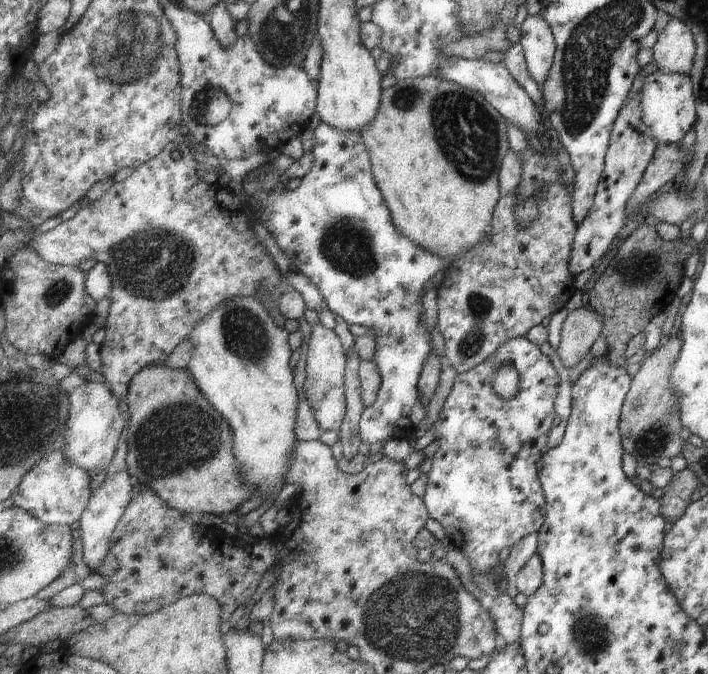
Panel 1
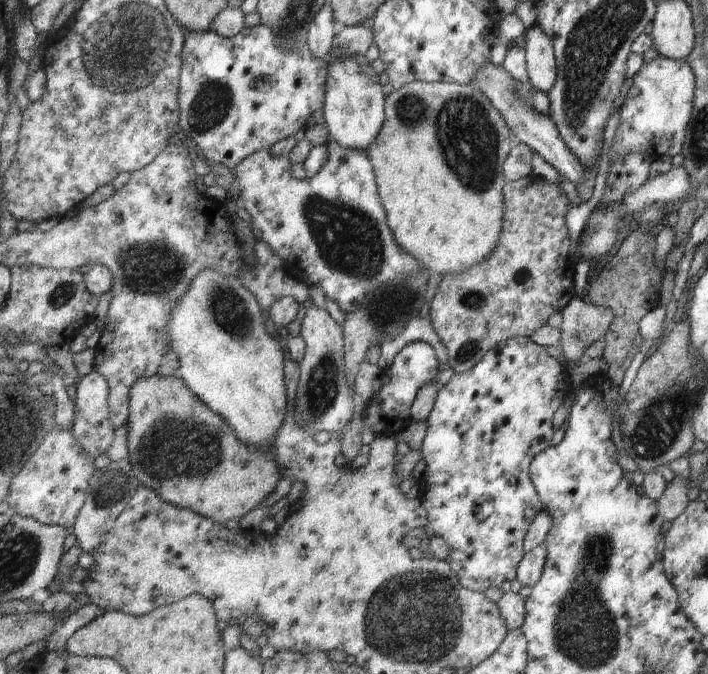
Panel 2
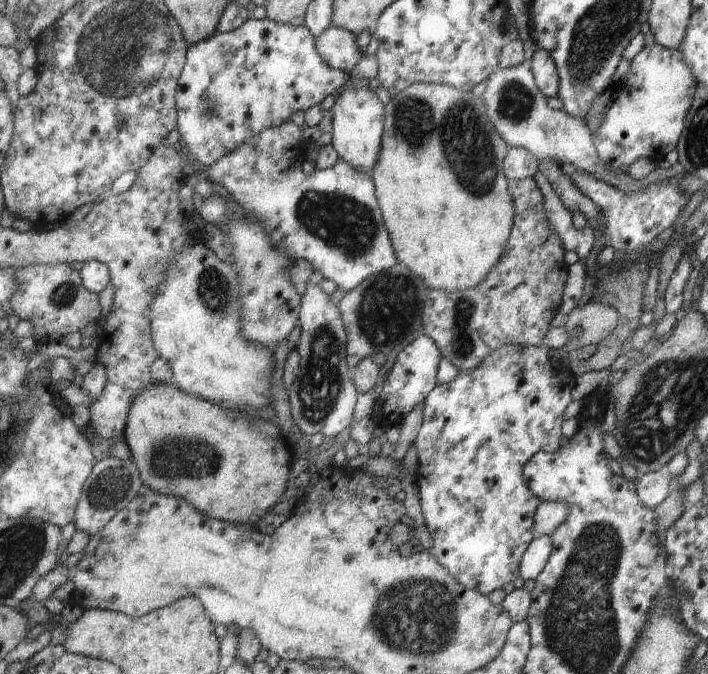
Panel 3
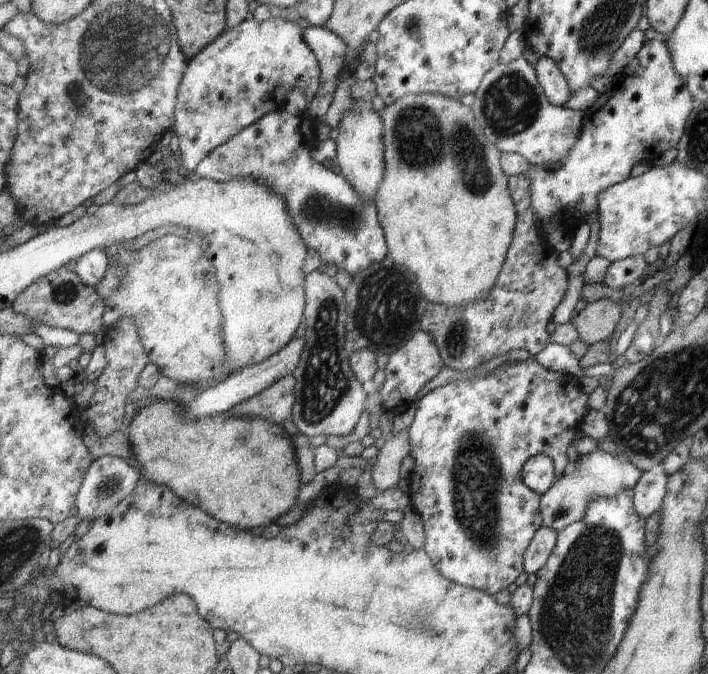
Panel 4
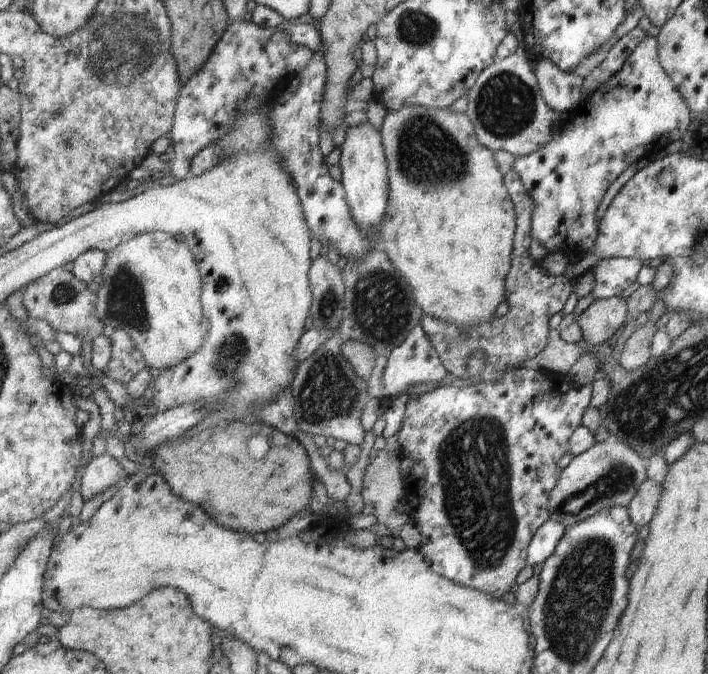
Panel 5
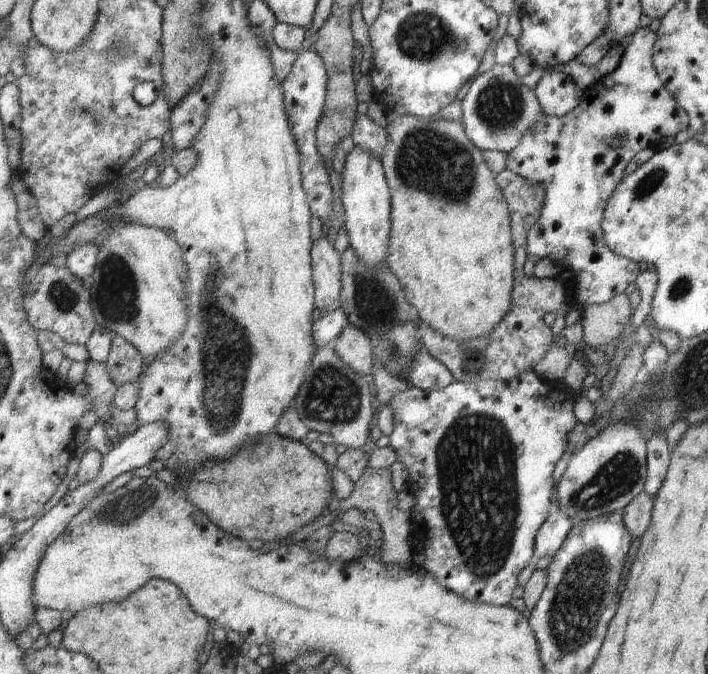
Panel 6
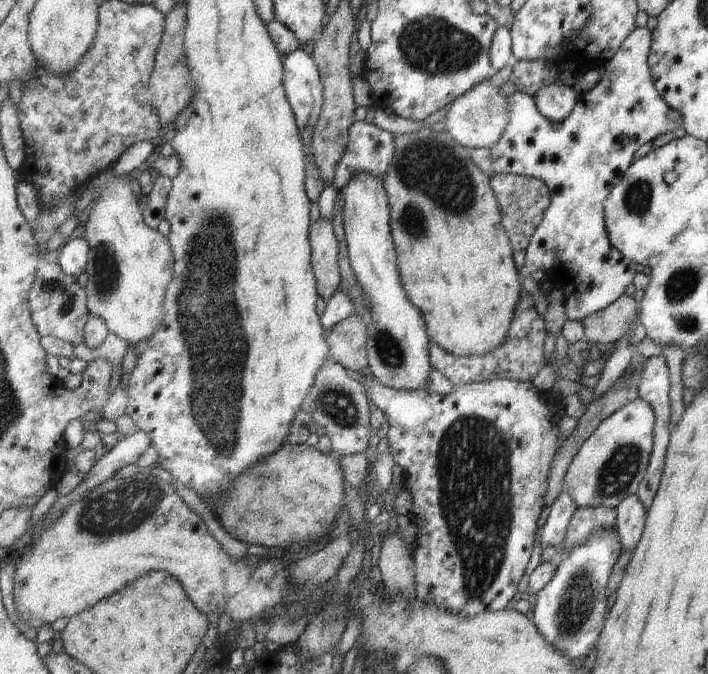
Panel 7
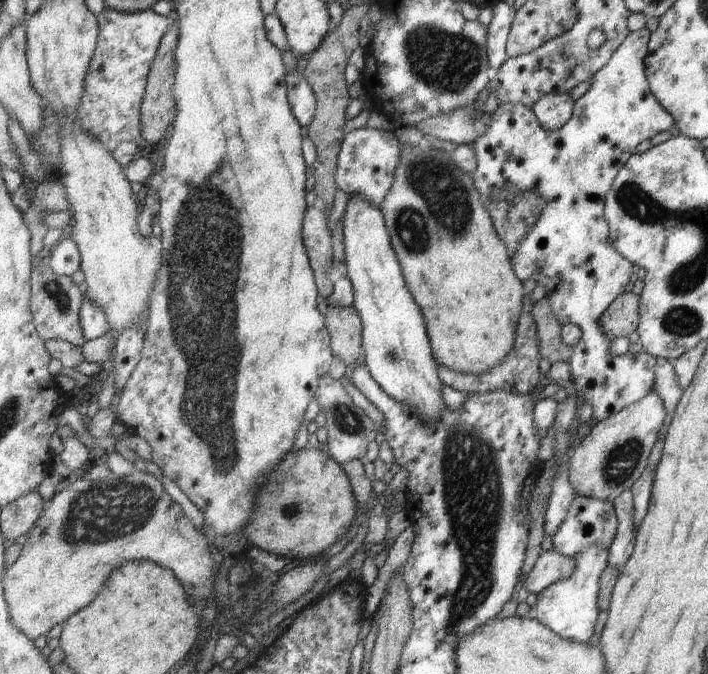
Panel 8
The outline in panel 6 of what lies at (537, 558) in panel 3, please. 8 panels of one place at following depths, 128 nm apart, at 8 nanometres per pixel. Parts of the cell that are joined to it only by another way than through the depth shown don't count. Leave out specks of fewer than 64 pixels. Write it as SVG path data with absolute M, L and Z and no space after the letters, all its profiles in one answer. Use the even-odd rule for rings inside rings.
M557 509L552 513L537 534L535 556L539 559L553 558L557 554L557 549L564 544L572 523L573 520L564 511Z

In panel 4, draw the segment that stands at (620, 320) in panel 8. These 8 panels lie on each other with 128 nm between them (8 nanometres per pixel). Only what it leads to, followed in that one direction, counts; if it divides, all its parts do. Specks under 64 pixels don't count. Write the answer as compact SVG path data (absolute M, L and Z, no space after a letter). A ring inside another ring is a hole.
M609 299L587 303L570 322L577 331L578 340L587 346L605 341L621 316L621 306L622 303Z

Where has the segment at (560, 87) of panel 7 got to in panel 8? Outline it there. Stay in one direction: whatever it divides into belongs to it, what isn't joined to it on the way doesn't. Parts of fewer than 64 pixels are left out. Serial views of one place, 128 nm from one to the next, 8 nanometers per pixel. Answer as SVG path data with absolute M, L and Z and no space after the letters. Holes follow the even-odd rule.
M567 93L549 94L537 102L532 112L544 130L557 131L571 120L573 104Z

